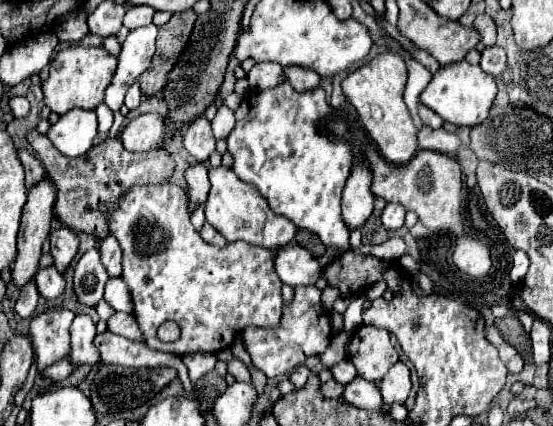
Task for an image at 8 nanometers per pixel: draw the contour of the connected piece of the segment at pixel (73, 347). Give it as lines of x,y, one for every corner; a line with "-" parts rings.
76,316
72,322
72,344
70,344
70,362
84,364
84,360
98,360
96,348
92,344
96,336
96,326
90,316

